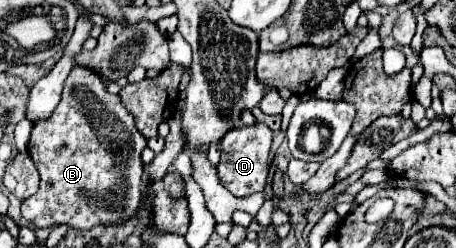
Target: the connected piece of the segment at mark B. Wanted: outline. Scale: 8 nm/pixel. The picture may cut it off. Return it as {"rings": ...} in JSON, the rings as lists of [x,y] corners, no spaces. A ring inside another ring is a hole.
{"rings":[[[74,67],[70,71],[70,75],[66,77],[66,83],[64,83],[64,91],[62,91],[62,101],[58,105],[58,109],[52,113],[52,117],[48,121],[42,121],[42,123],[36,123],[34,129],[32,129],[32,135],[30,135],[30,141],[28,141],[28,153],[40,173],[40,189],[34,197],[22,201],[22,217],[32,223],[34,227],[38,229],[46,229],[46,227],[52,227],[52,225],[60,225],[60,223],[66,223],[74,229],[92,229],[94,225],[98,223],[116,223],[116,221],[126,221],[130,217],[136,215],[136,209],[140,205],[140,197],[142,197],[142,161],[140,161],[140,153],[144,149],[144,137],[136,131],[136,125],[134,125],[134,117],[130,115],[130,111],[126,111],[126,107],[122,105],[120,97],[112,95],[106,91],[104,83],[98,79],[98,75],[94,75],[90,69],[86,67]]]}

